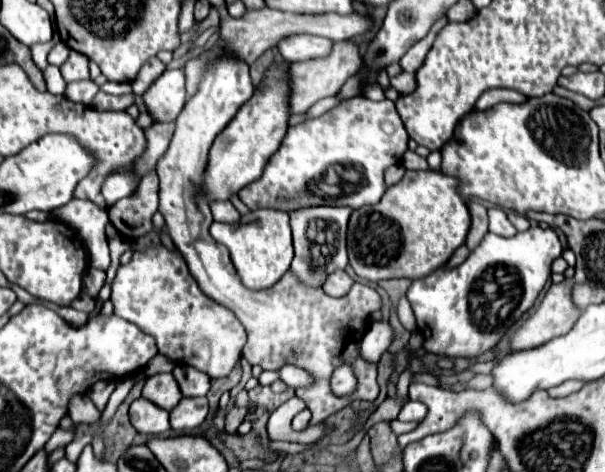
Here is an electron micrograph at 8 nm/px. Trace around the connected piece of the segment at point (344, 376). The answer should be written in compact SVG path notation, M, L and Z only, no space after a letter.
M342 363L342 367L338 367L332 373L330 385L335 395L339 397L348 397L356 391L358 383L356 383L356 375L352 371L352 365Z

